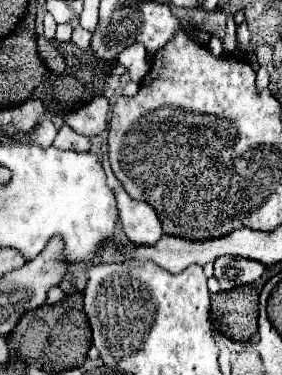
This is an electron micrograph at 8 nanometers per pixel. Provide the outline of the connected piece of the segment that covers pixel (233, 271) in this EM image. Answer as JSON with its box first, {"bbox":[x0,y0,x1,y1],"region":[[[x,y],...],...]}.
{"bbox":[214,257,264,291],"region":[[[220,257],[214,261],[214,277],[218,279],[222,291],[230,291],[238,285],[254,283],[264,273],[264,265],[254,259],[244,257]]]}

